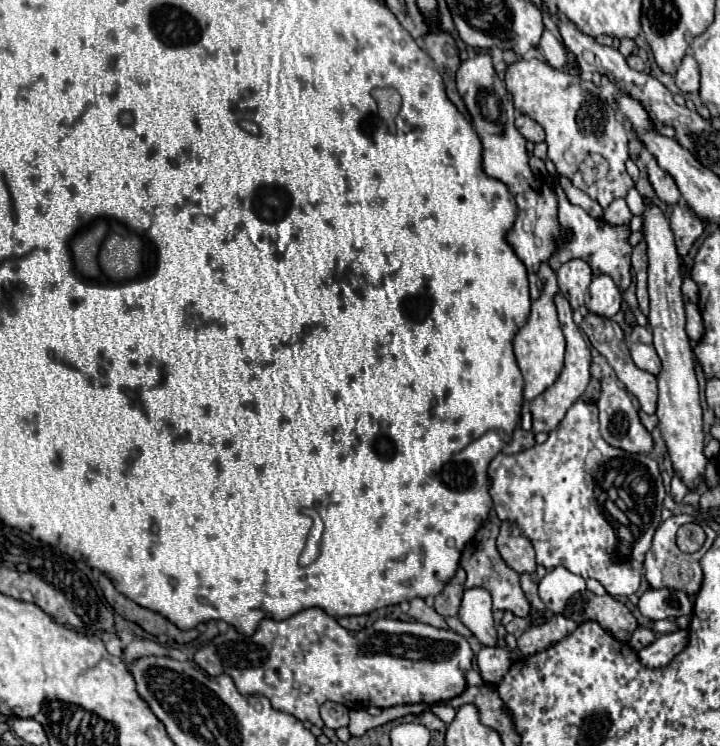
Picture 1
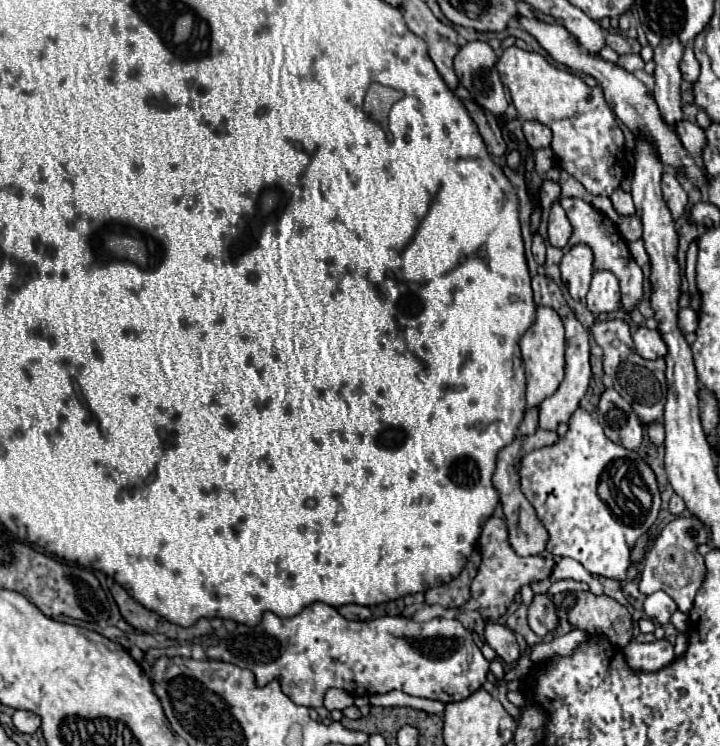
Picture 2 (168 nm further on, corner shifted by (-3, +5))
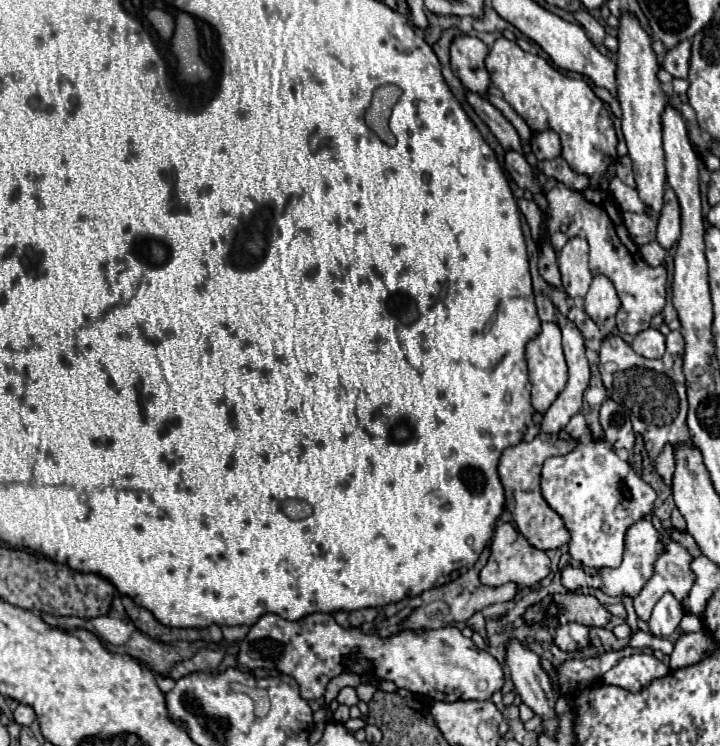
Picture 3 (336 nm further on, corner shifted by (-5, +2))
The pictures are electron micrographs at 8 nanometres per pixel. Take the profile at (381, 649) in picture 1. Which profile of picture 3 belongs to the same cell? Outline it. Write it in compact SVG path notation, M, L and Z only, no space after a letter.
M264 614L258 626L252 626L242 640L238 664L254 668L280 668L280 672L292 676L300 686L304 700L316 700L324 696L330 678L344 672L340 668L340 656L368 656L372 660L372 674L380 680L392 680L398 688L406 688L416 694L424 694L432 700L490 700L494 692L504 686L502 664L480 650L470 638L464 638L458 628L446 626L438 630L400 632L396 636L366 636L354 628L342 628L328 614L310 614L300 622L288 622L276 614Z

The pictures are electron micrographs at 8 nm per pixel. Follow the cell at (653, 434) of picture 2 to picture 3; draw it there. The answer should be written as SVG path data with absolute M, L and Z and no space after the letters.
M666 444L666 448L662 450L662 454L656 458L656 470L662 476L664 484L672 484L672 476L674 476L674 450L670 444Z

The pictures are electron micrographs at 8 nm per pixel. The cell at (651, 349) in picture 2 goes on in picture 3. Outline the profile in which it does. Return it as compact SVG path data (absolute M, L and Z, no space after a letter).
M646 328L642 332L638 332L634 336L632 342L632 350L644 358L662 358L664 356L664 348L666 348L666 338L660 330L656 328Z

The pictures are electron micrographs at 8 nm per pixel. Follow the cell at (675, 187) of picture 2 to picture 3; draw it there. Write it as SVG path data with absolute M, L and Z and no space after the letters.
M666 186L664 206L662 206L662 212L658 216L656 242L664 250L668 250L676 244L678 238L680 238L680 206L678 206L678 200L676 200L676 194L672 192L672 188Z

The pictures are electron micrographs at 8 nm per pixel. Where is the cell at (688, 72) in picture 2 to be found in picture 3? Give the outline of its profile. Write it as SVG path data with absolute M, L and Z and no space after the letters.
M684 40L678 46L666 50L660 66L666 72L670 72L674 78L686 78L688 76L688 52L690 52L690 42Z

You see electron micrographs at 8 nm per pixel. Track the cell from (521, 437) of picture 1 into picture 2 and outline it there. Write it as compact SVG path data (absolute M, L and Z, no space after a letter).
M538 429L534 435L518 435L510 445L506 445L500 453L498 453L498 461L496 461L496 473L494 473L494 487L500 495L500 503L504 507L504 517L506 517L506 525L508 525L508 541L512 545L512 549L520 555L520 557L528 557L528 555L540 555L544 553L544 545L546 545L546 529L544 525L538 521L532 505L526 501L526 497L522 495L520 491L520 485L518 485L518 475L516 475L516 465L518 461L538 449L538 447L546 447L546 445L552 445L554 441L558 441L558 435L554 431L542 431Z

